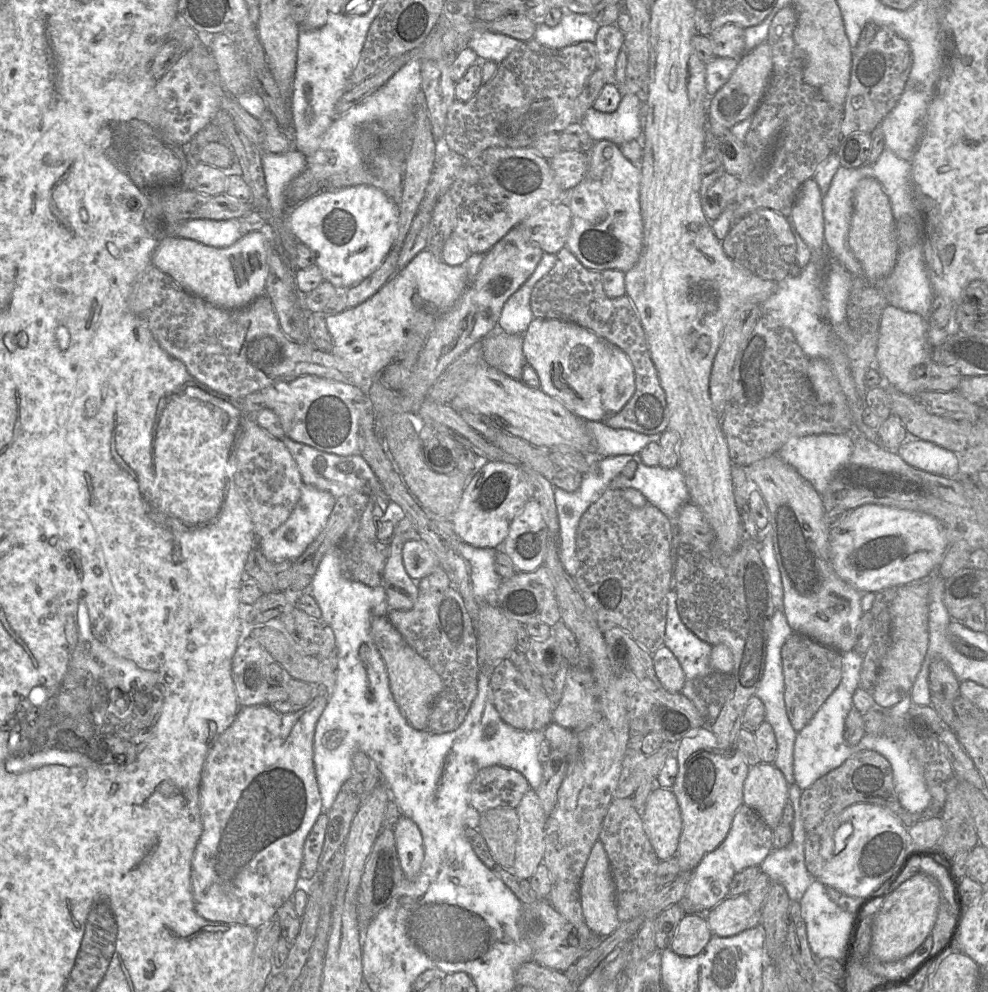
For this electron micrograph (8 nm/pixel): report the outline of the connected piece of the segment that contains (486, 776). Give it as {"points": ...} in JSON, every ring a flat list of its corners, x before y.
{"points":[[500,765,485,767,470,784,470,806,479,813,497,807,516,809,529,789,520,772]]}

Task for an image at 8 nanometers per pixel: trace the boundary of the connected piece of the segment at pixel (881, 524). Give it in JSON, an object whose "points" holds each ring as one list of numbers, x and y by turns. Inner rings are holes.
{"points":[[879,504,851,510,830,533,830,558,835,572,861,593,927,579,941,564,948,547,942,524,933,516]]}

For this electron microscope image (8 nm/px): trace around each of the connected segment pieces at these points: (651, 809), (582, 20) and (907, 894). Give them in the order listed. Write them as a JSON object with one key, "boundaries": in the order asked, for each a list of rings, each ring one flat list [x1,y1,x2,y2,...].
{"boundaries":[[[655,787,641,813,644,831,658,859,675,856,682,832,682,817,675,794]],[[564,11,562,19,554,27,543,22,536,23,533,39,552,48,562,48,582,41,595,42,600,28,599,20,592,15,570,11]],[[926,874,912,876,889,894,873,923,871,954,875,961,895,962,914,952,931,934,938,915,940,891]]]}

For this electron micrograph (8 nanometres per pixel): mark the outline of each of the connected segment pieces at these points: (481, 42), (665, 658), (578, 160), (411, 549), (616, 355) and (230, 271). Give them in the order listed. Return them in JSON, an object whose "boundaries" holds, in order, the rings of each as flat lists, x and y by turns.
{"boundaries":[[[487,30,469,32,473,33,473,38,467,47,476,53,478,60,491,60,497,64,522,43,522,41,510,36]],[[661,646,652,654,655,674,662,686,671,693,679,693,685,684,683,669,666,646]],[[561,150,549,162,555,179,563,190,570,190,580,183,590,164,587,152,575,150]],[[406,541,402,559,406,572,414,581,421,580,441,566,436,555,421,541]],[[534,318,523,334,523,353,538,374,540,389,586,421,613,416,635,392,634,368,626,353,576,323]],[[261,231,245,233,234,244,224,248,167,236,154,250,151,266,170,276,186,292,213,305,225,309,241,308,265,293,268,275,267,236]]]}

